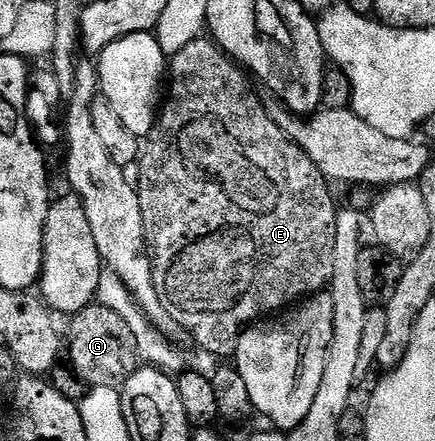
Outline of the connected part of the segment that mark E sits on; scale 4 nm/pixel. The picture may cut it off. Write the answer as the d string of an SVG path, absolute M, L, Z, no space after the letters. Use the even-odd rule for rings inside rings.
M198 39L182 47L169 61L169 88L165 100L157 114L157 120L151 134L142 142L137 160L139 179L137 188L140 197L141 216L144 220L144 239L147 241L147 257L152 263L153 286L178 328L187 332L201 348L215 357L231 357L235 352L235 342L239 334L248 325L254 325L260 319L266 319L288 307L294 306L300 299L324 292L333 279L333 243L337 239L337 215L332 186L323 177L317 165L305 151L290 141L271 119L268 108L259 103L251 90L252 82L248 74L236 62L232 61L214 40Z

